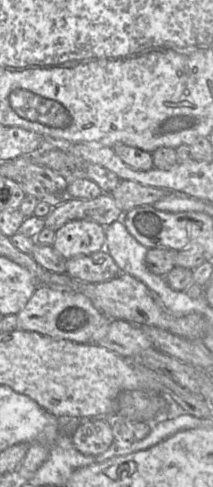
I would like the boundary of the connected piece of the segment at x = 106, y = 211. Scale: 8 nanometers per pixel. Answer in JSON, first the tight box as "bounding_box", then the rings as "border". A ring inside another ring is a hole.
{"bounding_box":[44,193,124,232],"border":[[[102,193],[93,200],[70,199],[56,207],[44,218],[45,228],[56,232],[74,220],[95,222],[103,227],[121,220],[124,213],[110,194]]]}

